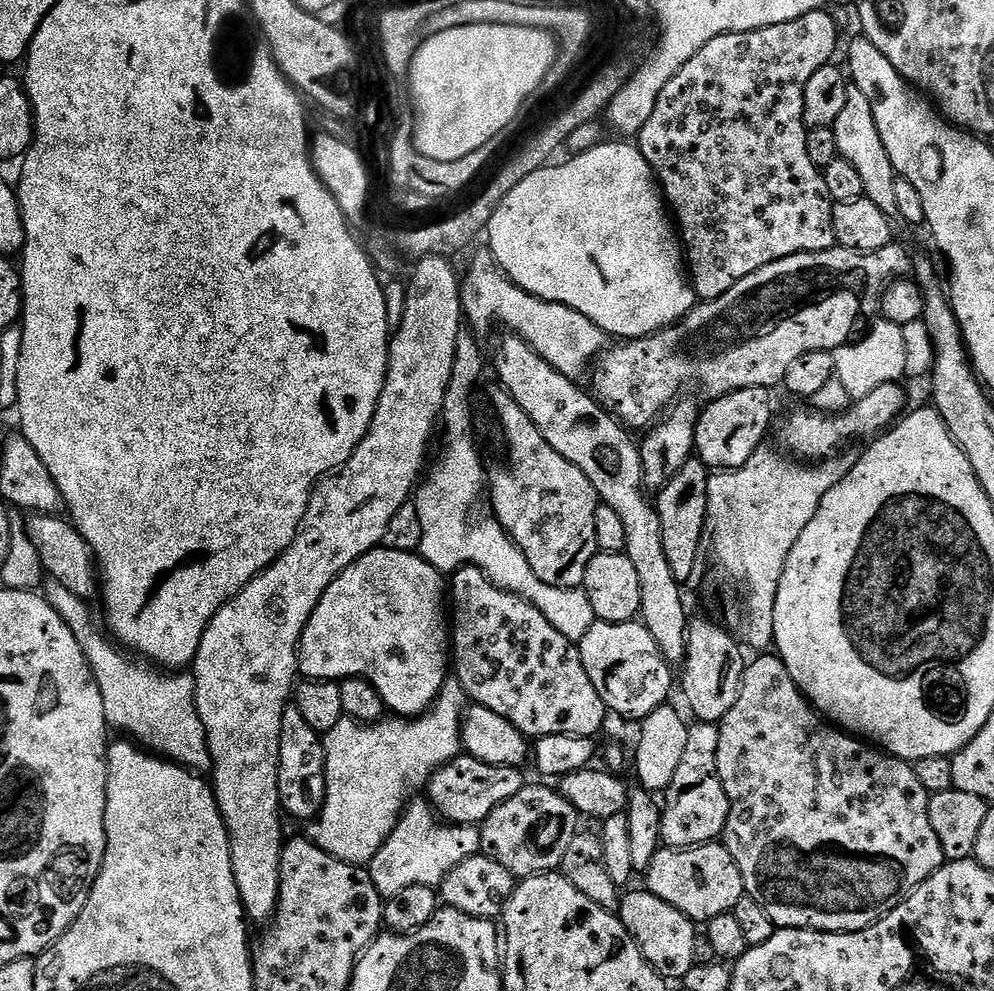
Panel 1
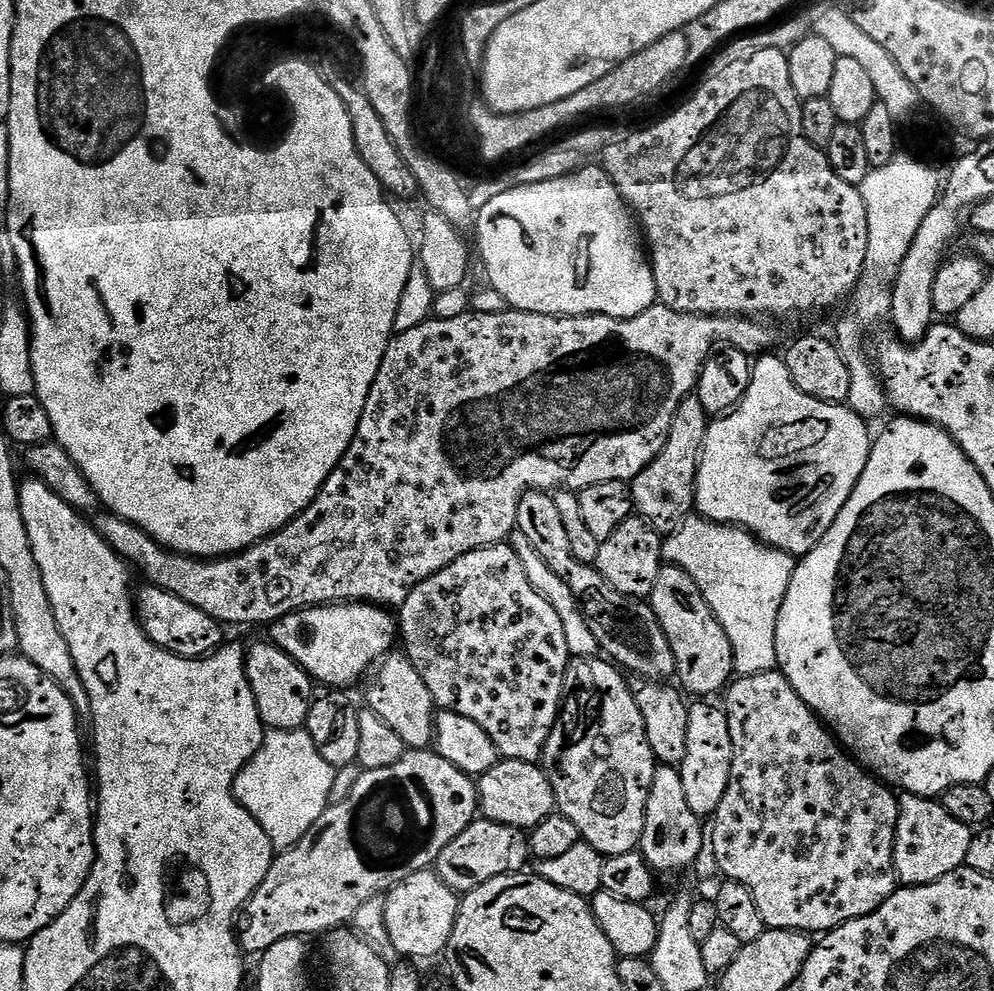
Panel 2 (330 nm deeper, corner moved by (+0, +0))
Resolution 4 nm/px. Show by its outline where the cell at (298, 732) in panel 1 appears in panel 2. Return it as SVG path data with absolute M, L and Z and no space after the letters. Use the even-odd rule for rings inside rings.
M279 643L256 644L246 652L248 681L254 690L254 702L265 729L290 730L299 732L308 723L310 706L314 699L309 669L290 658Z

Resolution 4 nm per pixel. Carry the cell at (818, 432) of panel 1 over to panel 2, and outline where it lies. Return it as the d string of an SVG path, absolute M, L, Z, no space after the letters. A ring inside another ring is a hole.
M772 354L761 355L764 357L753 363L752 381L739 406L729 416L709 423L696 475L695 511L705 520L742 528L772 548L803 558L834 526L834 518L838 518L862 470L866 470L874 440L868 437L869 425L864 417L844 404L827 404L802 394L783 359L768 355Z

